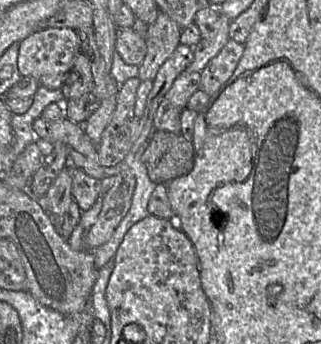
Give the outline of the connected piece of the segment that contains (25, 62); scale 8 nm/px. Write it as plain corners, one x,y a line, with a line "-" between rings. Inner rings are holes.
46,27
19,42
18,69
22,76
35,78
39,85
48,89
61,89
80,51
80,39
75,30
68,27

